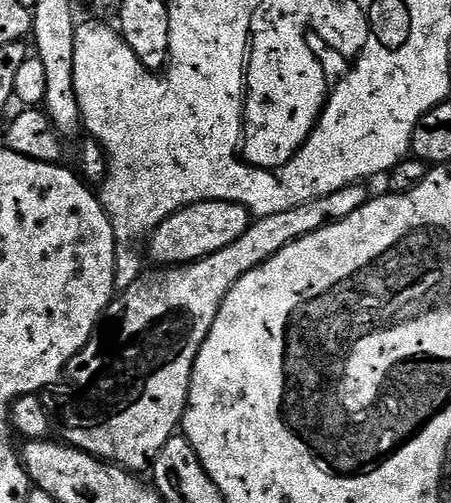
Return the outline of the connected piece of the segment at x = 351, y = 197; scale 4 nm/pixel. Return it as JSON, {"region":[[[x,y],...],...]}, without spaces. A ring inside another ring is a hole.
{"region":[[[363,182],[351,183],[346,189],[338,189],[338,193],[330,193],[326,197],[318,197],[314,201],[306,201],[306,205],[294,205],[294,209],[286,209],[282,213],[270,213],[269,215],[259,216],[255,221],[249,222],[246,233],[242,233],[242,237],[238,237],[238,241],[234,241],[234,245],[226,245],[226,249],[218,249],[218,253],[214,253],[210,257],[199,259],[193,263],[181,263],[175,267],[152,269],[156,271],[150,272],[149,275],[148,272],[141,274],[139,279],[132,280],[129,287],[123,288],[123,290],[113,298],[112,302],[109,303],[104,311],[104,316],[102,316],[100,322],[96,324],[96,330],[92,332],[91,339],[89,339],[87,345],[68,363],[62,376],[64,396],[60,399],[58,431],[60,427],[61,433],[64,434],[61,435],[63,442],[77,447],[80,451],[85,451],[87,455],[95,455],[97,459],[117,464],[133,473],[147,472],[149,468],[151,468],[152,462],[158,457],[162,445],[166,445],[166,441],[170,441],[170,437],[177,434],[178,428],[181,426],[184,411],[188,408],[188,394],[190,393],[190,381],[192,380],[194,361],[198,357],[198,353],[202,349],[202,345],[214,325],[214,317],[218,317],[218,309],[222,305],[226,293],[230,293],[230,289],[246,273],[250,273],[250,269],[254,269],[258,265],[262,265],[262,261],[274,257],[274,253],[278,253],[278,249],[286,249],[286,245],[298,241],[318,229],[322,229],[328,223],[336,223],[340,219],[350,217],[350,213],[355,213],[358,209],[362,209],[362,205],[366,205],[370,198],[370,192],[364,187],[367,186],[365,186]]]}

